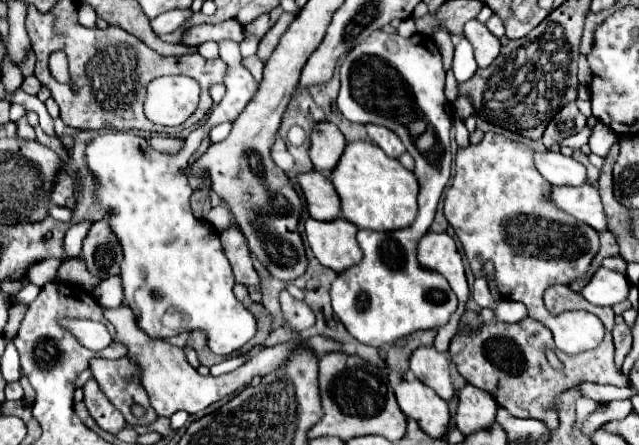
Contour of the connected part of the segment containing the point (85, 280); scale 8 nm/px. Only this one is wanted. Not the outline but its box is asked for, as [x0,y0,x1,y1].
[57,258,101,290]

